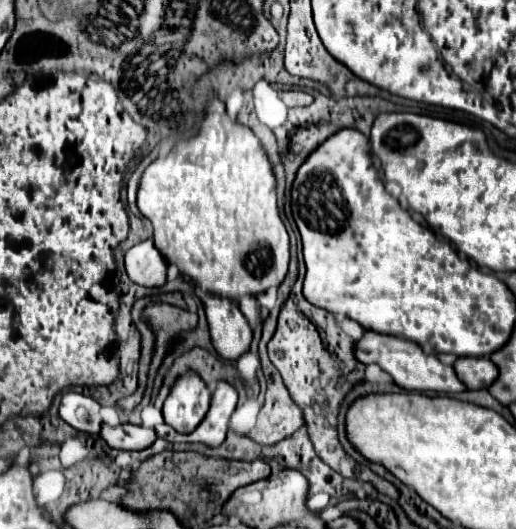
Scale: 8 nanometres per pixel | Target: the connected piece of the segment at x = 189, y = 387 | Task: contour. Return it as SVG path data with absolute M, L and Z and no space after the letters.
M193 369L175 379L163 403L165 423L179 433L191 433L205 417L211 403L211 391L203 389L203 379Z

